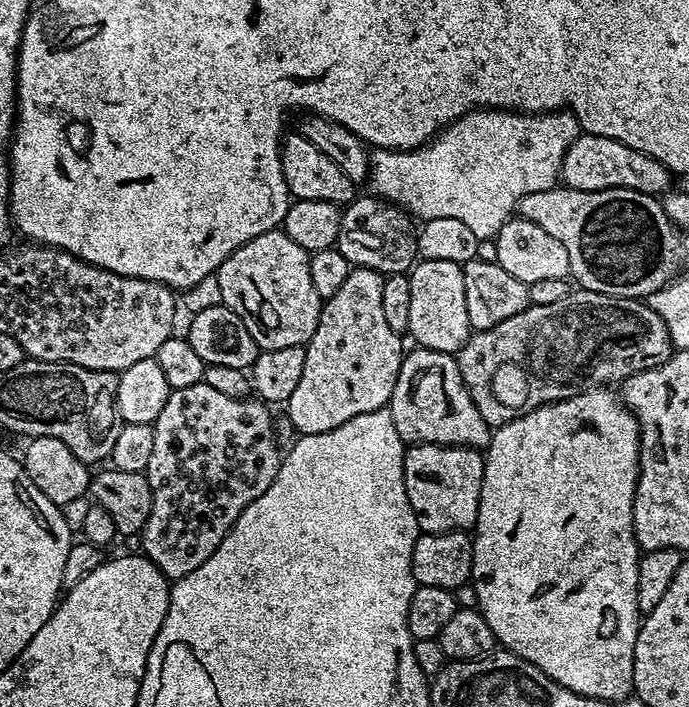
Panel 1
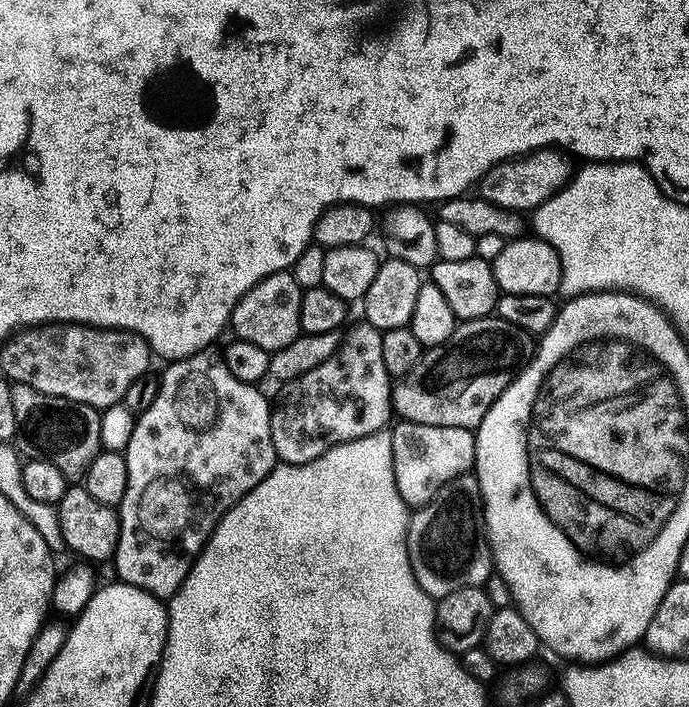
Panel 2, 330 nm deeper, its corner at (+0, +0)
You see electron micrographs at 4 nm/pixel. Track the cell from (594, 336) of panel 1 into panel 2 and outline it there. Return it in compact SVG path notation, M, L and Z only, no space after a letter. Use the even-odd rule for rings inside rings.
M495 314L457 323L456 329L441 348L424 348L420 353L420 361L410 369L408 375L399 377L398 383L392 389L395 415L400 420L416 421L430 426L458 426L473 430L479 428L490 406L512 385L522 362L529 359L534 344L528 340L531 340L529 333Z

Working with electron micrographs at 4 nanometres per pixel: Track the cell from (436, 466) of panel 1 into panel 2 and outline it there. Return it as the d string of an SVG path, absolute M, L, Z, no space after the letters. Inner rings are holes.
M400 420L391 425L392 461L394 462L394 482L398 486L398 494L413 509L428 504L454 478L473 471L476 463L476 437L473 429L458 426L430 426L416 421Z

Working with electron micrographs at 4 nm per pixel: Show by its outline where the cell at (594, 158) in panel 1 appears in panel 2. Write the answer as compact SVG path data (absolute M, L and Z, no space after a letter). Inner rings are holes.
M537 150L515 160L503 160L502 163L495 164L485 176L480 177L479 195L492 204L509 208L511 212L524 214L535 210L568 183L574 168L568 165L567 159L569 160L567 155L556 150Z

